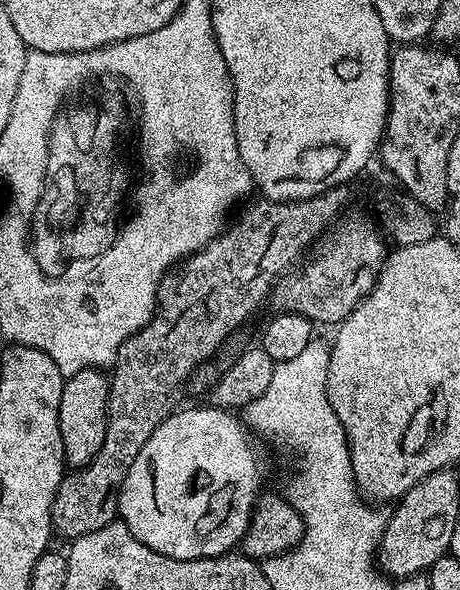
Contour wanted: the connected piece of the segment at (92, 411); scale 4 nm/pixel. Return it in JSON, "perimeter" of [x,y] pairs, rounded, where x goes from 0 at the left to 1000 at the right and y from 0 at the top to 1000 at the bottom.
{"perimeter":[[[180,625],[141,639],[135,656],[135,683],[126,683],[126,724],[135,731],[139,786],[157,795],[193,788],[222,764],[235,715],[235,654],[239,639],[226,625]]]}

